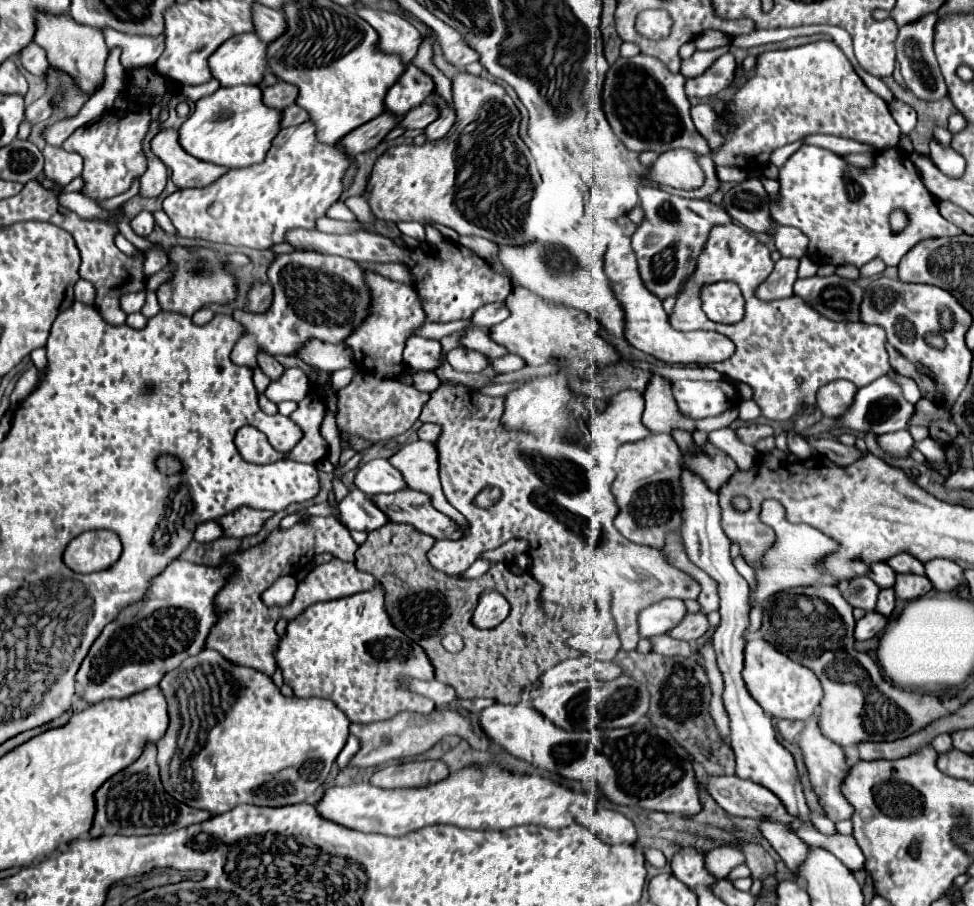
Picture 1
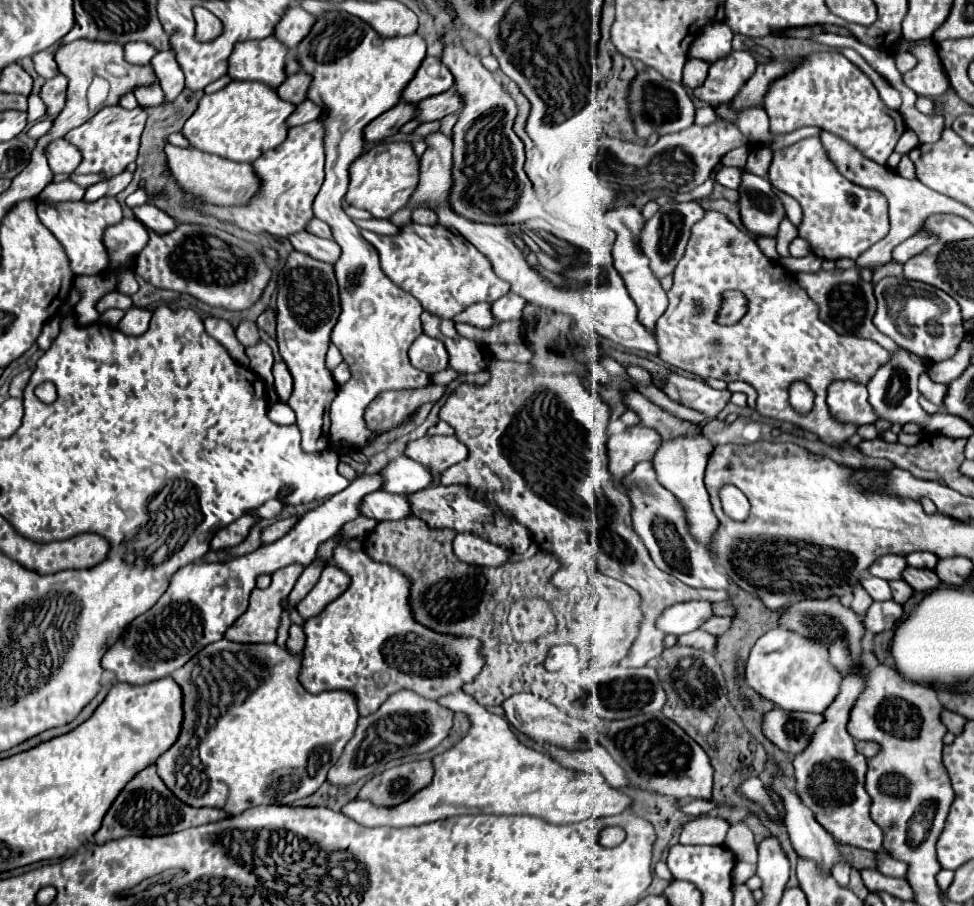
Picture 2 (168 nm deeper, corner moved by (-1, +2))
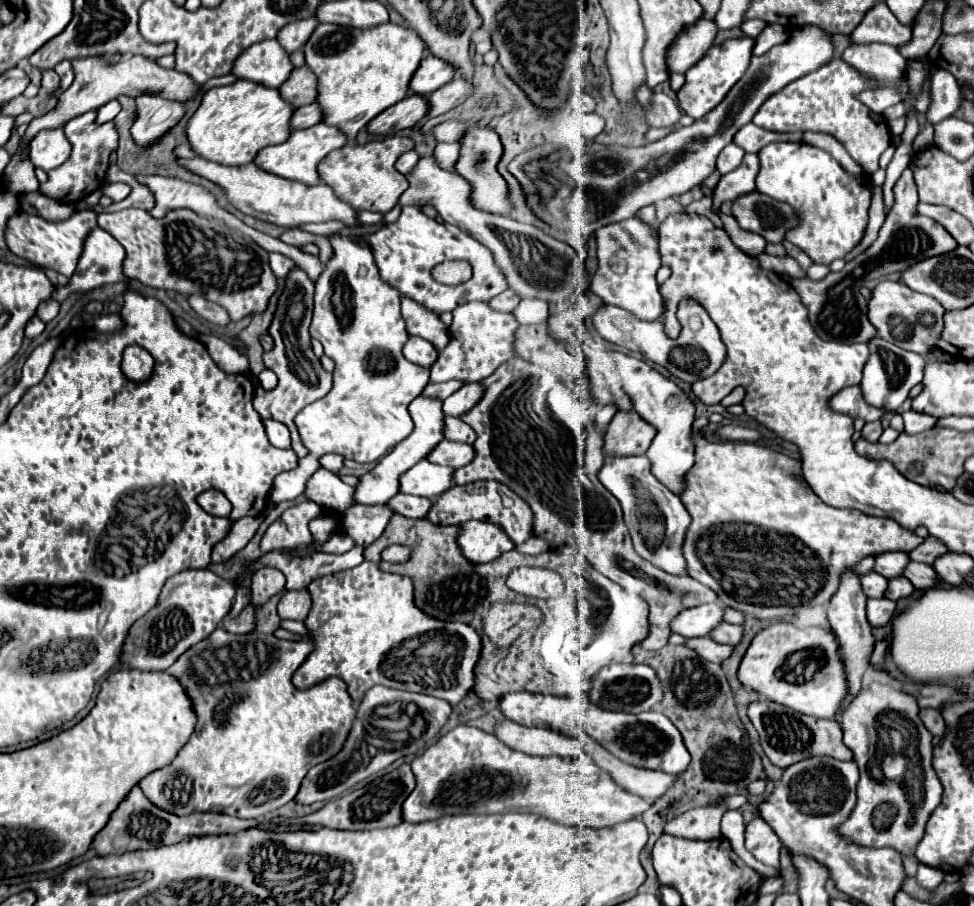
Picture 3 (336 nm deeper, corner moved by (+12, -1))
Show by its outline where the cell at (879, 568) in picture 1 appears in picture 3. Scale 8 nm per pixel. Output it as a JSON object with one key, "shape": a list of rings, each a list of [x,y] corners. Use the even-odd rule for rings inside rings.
{"shape":[[[903,551],[881,553],[881,555],[875,557],[873,571],[883,575],[885,579],[893,579],[893,577],[899,577],[903,573],[907,563],[909,563],[909,559],[907,559],[907,553],[903,553]]]}

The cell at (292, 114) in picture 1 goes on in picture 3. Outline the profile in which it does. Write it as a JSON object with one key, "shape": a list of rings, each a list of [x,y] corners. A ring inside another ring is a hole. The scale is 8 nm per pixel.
{"shape":[[[311,103],[311,105],[303,105],[299,109],[293,111],[291,115],[291,129],[307,129],[307,127],[313,127],[315,123],[319,123],[323,117],[321,117],[321,109],[317,103]]]}

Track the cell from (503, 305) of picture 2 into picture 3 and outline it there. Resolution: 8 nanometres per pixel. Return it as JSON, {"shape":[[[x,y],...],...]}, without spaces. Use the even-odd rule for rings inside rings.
{"shape":[[[507,289],[507,291],[503,291],[501,295],[493,297],[493,299],[489,301],[489,307],[495,309],[495,311],[501,311],[501,313],[511,313],[511,311],[519,305],[519,301],[521,301],[521,299],[519,299],[511,289]]]}

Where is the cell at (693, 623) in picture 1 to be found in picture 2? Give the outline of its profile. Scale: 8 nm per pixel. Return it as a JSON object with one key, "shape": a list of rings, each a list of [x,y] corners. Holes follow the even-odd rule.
{"shape":[[[712,616],[712,618],[702,626],[702,630],[710,632],[710,634],[714,634],[714,636],[720,636],[720,634],[724,634],[724,632],[730,628],[730,624],[732,624],[732,618]]]}

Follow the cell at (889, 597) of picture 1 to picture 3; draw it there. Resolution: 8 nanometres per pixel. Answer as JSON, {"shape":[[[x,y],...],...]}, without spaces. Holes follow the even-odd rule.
{"shape":[[[895,577],[889,581],[889,587],[885,591],[885,597],[891,599],[891,601],[899,601],[901,597],[909,597],[913,593],[913,585],[909,583],[909,579],[905,577]]]}

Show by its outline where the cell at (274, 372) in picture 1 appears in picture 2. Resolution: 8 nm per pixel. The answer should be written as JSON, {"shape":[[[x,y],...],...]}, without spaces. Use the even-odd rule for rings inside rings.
{"shape":[[[242,320],[236,328],[236,338],[244,344],[244,346],[252,346],[260,340],[258,336],[258,328],[256,328],[256,322],[252,320]]]}

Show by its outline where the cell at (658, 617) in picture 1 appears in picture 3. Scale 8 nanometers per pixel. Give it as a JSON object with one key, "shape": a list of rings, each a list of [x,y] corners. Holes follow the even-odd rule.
{"shape":[[[707,603],[681,611],[671,621],[671,631],[683,637],[705,637],[715,625],[721,623],[723,609],[719,603]]]}

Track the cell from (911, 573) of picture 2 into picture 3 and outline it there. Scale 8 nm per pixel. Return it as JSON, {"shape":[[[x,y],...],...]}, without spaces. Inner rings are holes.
{"shape":[[[909,563],[905,567],[903,575],[913,583],[915,589],[921,589],[921,591],[931,589],[931,587],[935,587],[939,583],[933,567],[931,565],[923,565],[923,563]]]}

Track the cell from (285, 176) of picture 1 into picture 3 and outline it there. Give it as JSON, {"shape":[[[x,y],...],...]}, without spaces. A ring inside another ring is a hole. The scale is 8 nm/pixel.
{"shape":[[[317,123],[309,129],[299,129],[299,131],[291,131],[289,139],[285,143],[279,143],[279,145],[273,145],[273,147],[265,147],[257,153],[255,157],[255,165],[267,173],[273,173],[273,175],[279,175],[283,179],[289,179],[289,181],[299,181],[299,183],[305,183],[307,187],[313,187],[315,183],[319,183],[319,175],[317,175],[317,165],[323,161],[323,157],[327,153],[331,153],[333,149],[339,149],[347,143],[347,137],[331,127],[331,125],[325,125],[325,123]]]}

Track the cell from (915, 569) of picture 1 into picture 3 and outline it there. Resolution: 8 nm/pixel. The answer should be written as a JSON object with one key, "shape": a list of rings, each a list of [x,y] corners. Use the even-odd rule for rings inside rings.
{"shape":[[[927,537],[927,541],[923,545],[919,545],[917,549],[913,549],[909,553],[909,559],[915,561],[915,563],[927,563],[927,565],[933,565],[933,561],[943,555],[947,551],[947,547],[943,543],[939,543],[939,539],[935,537]]]}

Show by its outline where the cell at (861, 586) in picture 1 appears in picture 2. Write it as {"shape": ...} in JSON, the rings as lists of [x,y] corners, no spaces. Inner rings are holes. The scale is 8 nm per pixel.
{"shape":[[[866,576],[862,580],[862,586],[866,588],[866,592],[874,598],[874,600],[890,600],[892,598],[892,590],[888,586],[886,580],[880,580],[876,576]]]}

